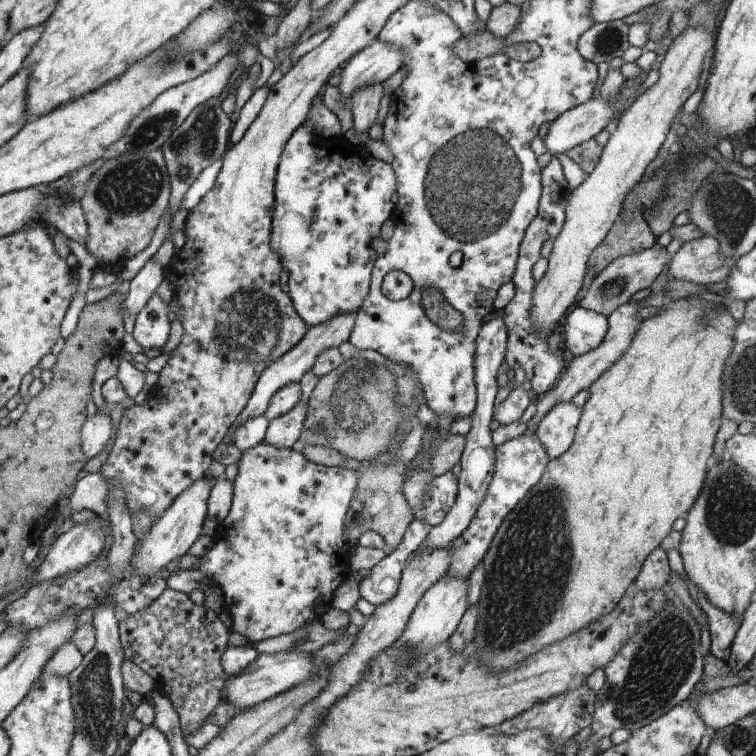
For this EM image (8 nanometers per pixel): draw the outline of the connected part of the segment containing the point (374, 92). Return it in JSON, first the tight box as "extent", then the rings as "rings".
{"extent":[351,84,385,135],"rings":[[[383,84],[365,86],[353,94],[351,110],[357,135],[368,132],[371,126],[380,122],[385,110],[381,105],[383,96]]]}

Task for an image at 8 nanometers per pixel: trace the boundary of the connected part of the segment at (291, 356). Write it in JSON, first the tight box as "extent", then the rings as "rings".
{"extent":[221,312,357,445],"rings":[[[349,312],[349,314],[335,316],[335,318],[331,318],[331,320],[325,322],[325,324],[309,327],[306,336],[298,346],[295,346],[293,350],[287,352],[287,355],[281,356],[281,358],[271,364],[270,367],[264,368],[262,375],[259,376],[260,380],[256,385],[254,395],[249,405],[239,414],[239,418],[237,418],[235,424],[229,428],[225,440],[223,440],[221,444],[227,445],[228,443],[233,443],[233,432],[235,432],[235,428],[237,428],[239,424],[245,424],[245,422],[251,420],[251,418],[264,417],[271,400],[273,400],[273,396],[275,396],[281,388],[285,388],[285,386],[289,386],[289,384],[293,384],[293,382],[300,382],[301,378],[303,378],[309,370],[314,370],[317,365],[317,360],[319,360],[319,356],[321,356],[321,352],[327,352],[327,350],[331,350],[331,348],[338,348],[343,342],[350,341],[351,334],[354,332],[357,316],[357,313]]]}

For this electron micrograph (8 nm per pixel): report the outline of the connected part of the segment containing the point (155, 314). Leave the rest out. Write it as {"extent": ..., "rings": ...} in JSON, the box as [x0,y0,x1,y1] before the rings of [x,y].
{"extent":[132,294,172,350],"rings":[[[155,294],[136,318],[132,332],[134,340],[149,350],[163,348],[171,334],[169,312],[172,311],[169,304],[159,294]]]}

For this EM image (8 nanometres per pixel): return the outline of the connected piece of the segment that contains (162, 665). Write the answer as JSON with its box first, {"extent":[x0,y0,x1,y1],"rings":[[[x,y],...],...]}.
{"extent":[120,588,229,734],"rings":[[[171,588],[145,610],[132,612],[120,622],[120,640],[126,661],[135,662],[149,674],[154,675],[155,689],[168,696],[179,714],[184,734],[201,730],[205,719],[221,705],[222,691],[228,676],[222,666],[223,654],[228,650],[229,632],[219,616],[201,604],[195,604],[189,594]]]}

